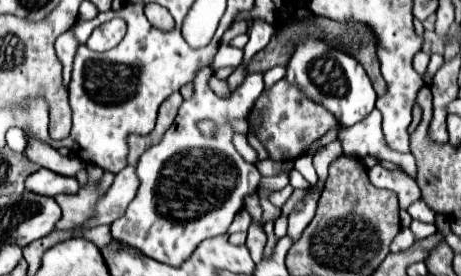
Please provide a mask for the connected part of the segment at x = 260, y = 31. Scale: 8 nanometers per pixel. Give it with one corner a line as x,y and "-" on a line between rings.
255,19
249,29
249,43
245,45
243,53
247,59
251,59
257,51
261,51
263,43
269,43
271,37
275,35
275,27
263,19

